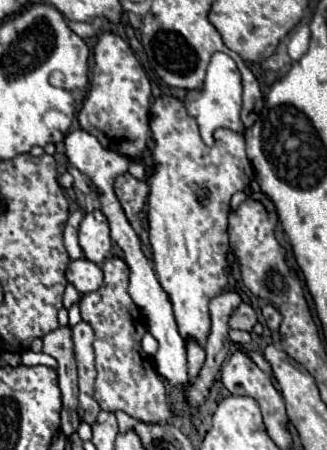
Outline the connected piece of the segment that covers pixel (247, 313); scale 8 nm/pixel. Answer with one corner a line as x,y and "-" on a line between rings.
244,302
230,316
230,328
238,328
238,330
246,330
246,332
252,332
256,322
258,322
256,312
252,310
250,304
244,304

